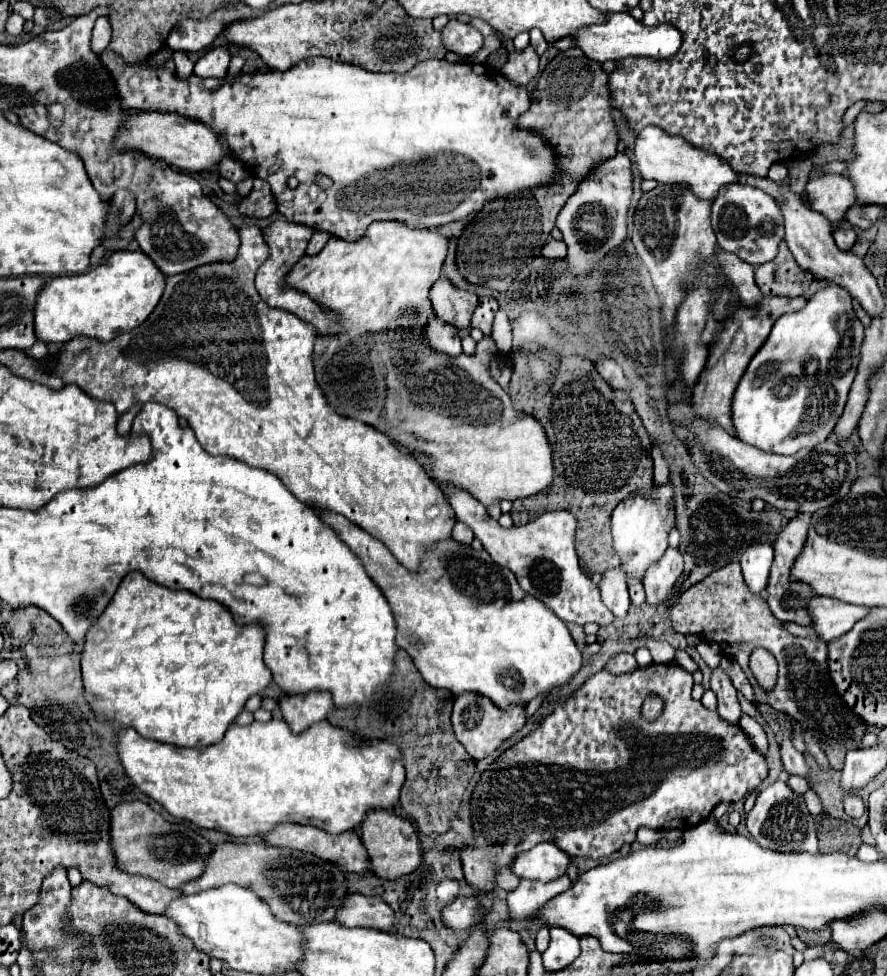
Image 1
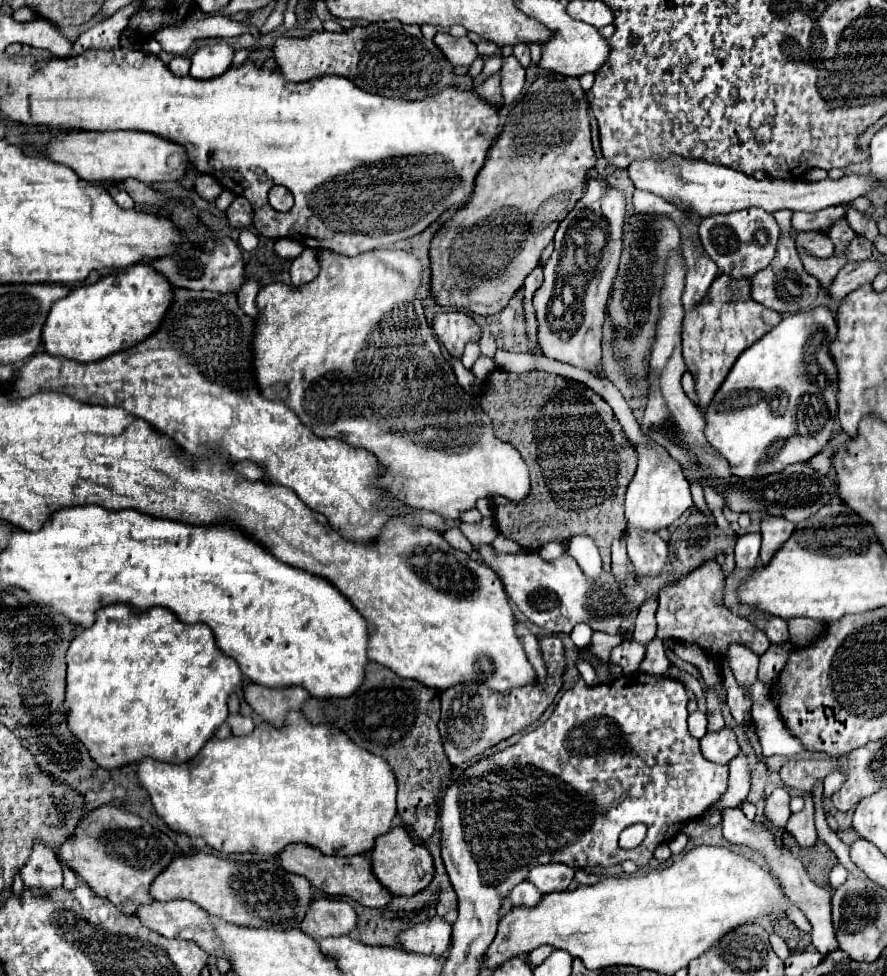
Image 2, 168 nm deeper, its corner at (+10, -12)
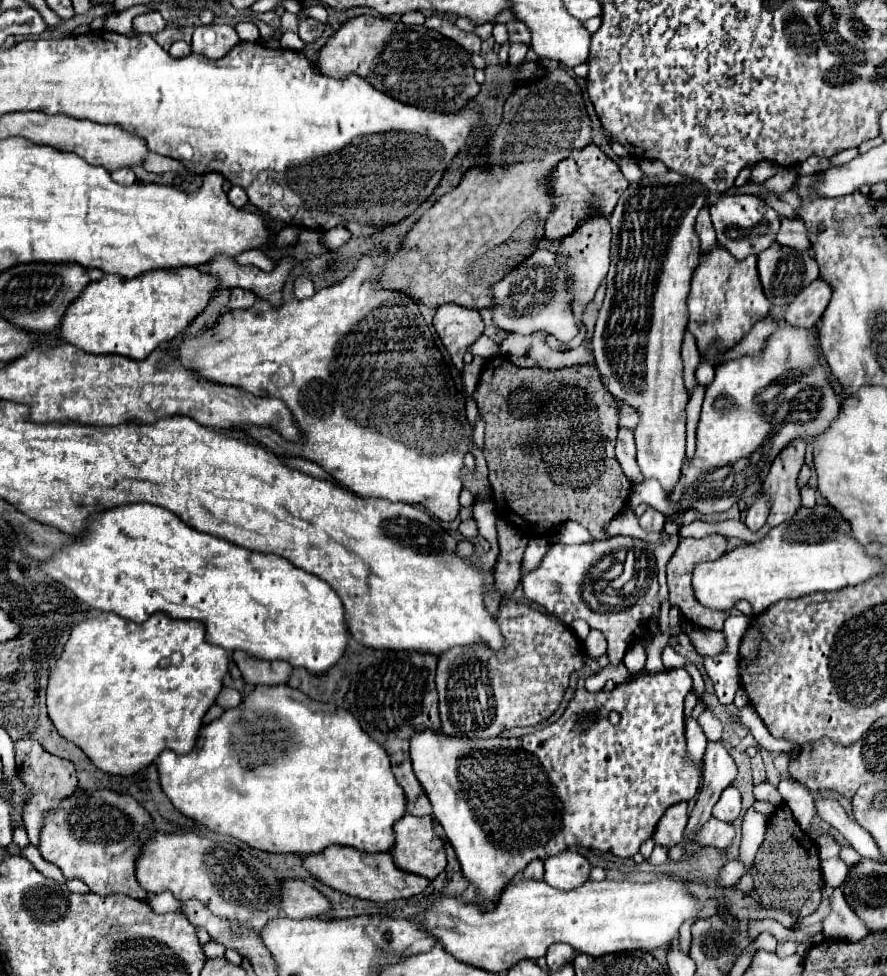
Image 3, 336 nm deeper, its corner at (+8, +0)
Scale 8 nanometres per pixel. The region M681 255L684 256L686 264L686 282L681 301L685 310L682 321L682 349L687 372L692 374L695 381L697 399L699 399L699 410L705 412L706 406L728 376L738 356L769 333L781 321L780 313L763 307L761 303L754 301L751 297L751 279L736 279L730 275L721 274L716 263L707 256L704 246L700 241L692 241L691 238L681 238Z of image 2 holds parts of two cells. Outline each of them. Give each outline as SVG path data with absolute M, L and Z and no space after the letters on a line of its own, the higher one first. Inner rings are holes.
M681 238L680 254L684 256L686 264L686 282L681 301L683 309L689 313L702 298L705 298L720 272L712 258L707 256L700 241Z
M721 273L717 275L717 278L713 281L713 286L709 287L705 298L702 298L701 302L698 302L693 310L685 313L682 321L683 357L687 372L692 374L695 381L695 390L701 412L705 412L706 406L714 398L738 356L776 327L780 323L781 318L780 313L777 313L777 311L763 307L761 303L754 301L751 297L751 279L736 279Z

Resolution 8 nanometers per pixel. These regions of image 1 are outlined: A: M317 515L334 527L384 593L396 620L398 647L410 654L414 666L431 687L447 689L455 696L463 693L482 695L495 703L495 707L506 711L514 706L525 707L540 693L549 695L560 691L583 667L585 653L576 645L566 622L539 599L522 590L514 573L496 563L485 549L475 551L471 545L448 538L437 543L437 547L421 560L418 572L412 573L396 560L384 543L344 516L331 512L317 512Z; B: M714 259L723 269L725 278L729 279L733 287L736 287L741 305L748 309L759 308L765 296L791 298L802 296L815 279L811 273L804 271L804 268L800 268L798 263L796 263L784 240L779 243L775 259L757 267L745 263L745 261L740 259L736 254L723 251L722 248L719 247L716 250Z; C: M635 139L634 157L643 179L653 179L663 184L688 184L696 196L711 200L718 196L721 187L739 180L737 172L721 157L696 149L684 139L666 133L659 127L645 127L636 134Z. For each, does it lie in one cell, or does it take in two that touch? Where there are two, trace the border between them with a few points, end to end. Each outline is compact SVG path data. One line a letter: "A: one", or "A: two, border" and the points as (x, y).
A: one
B: two, border (756, 267), (754, 269), (755, 284), (765, 295)
C: one

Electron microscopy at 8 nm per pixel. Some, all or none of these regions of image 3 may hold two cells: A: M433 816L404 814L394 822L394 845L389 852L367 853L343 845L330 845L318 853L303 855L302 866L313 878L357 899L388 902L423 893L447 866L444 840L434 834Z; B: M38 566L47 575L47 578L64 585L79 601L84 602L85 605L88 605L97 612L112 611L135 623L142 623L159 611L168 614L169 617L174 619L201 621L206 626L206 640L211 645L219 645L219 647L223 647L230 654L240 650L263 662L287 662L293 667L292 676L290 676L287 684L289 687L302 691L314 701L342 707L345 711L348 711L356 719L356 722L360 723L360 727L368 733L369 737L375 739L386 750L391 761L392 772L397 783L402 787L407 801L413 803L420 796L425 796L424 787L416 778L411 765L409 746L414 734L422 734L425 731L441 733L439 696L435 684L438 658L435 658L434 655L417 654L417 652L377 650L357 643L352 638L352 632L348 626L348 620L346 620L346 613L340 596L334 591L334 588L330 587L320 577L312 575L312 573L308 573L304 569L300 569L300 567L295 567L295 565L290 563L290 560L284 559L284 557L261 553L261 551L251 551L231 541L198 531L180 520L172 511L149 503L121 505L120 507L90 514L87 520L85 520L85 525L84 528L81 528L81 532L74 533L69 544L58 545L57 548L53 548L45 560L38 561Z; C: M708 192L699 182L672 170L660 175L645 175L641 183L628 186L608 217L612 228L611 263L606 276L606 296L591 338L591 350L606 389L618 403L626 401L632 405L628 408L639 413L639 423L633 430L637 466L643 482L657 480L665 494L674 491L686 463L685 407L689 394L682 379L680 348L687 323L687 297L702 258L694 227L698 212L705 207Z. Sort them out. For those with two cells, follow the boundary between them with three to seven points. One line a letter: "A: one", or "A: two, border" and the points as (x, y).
A: two, border (390, 851), (391, 859), (398, 867), (416, 875), (424, 876), (430, 882)
B: two, border (351, 637), (342, 659), (324, 674), (319, 675), (310, 673), (305, 669), (293, 668)
C: one

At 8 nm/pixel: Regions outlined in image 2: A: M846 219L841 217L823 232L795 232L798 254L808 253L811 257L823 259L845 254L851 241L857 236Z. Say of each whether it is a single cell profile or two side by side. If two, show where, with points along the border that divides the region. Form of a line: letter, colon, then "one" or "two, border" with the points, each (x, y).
A: two, border (824, 231), (833, 245), (834, 255)

